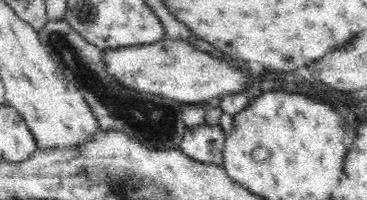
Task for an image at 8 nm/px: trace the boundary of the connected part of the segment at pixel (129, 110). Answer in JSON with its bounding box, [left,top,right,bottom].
[38,20,188,151]

